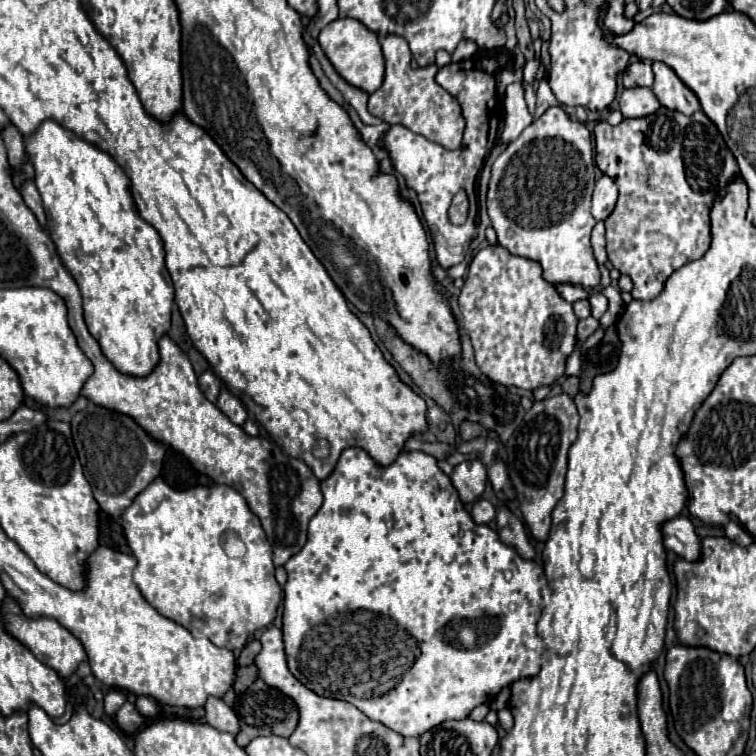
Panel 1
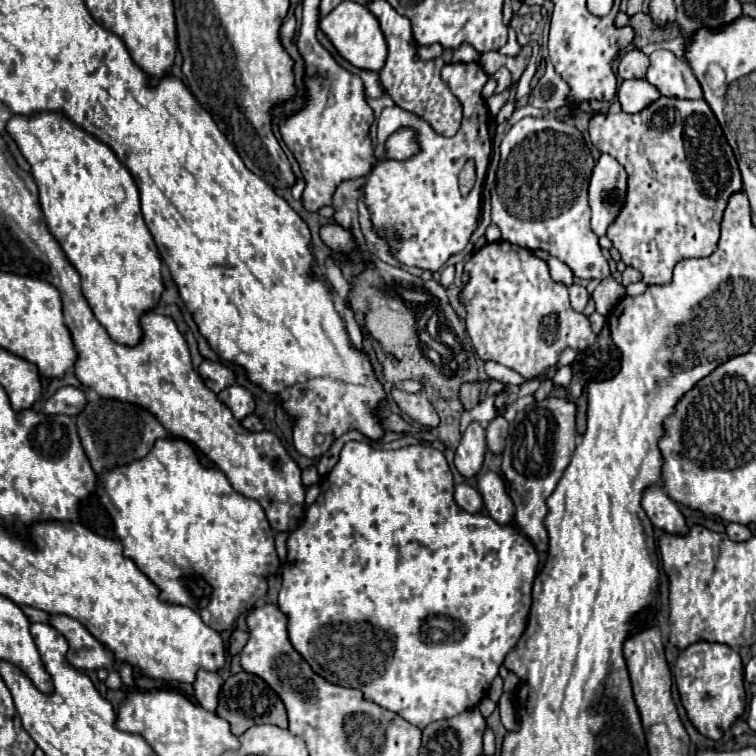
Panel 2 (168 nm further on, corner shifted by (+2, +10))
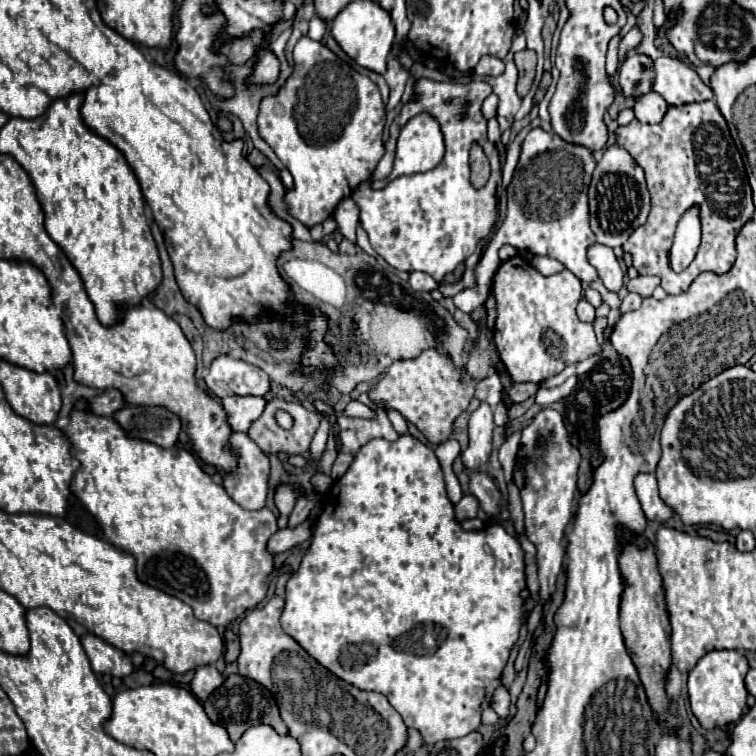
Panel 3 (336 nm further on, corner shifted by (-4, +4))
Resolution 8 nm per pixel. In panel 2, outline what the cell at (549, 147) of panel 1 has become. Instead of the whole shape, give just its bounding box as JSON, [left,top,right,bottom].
[490,118,608,278]

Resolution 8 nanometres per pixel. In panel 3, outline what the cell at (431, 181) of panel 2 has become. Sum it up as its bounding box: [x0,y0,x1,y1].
[352,78,500,282]

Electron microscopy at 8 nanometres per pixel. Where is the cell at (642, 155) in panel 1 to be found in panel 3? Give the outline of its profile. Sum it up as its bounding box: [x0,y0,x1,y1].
[618,100,754,294]

